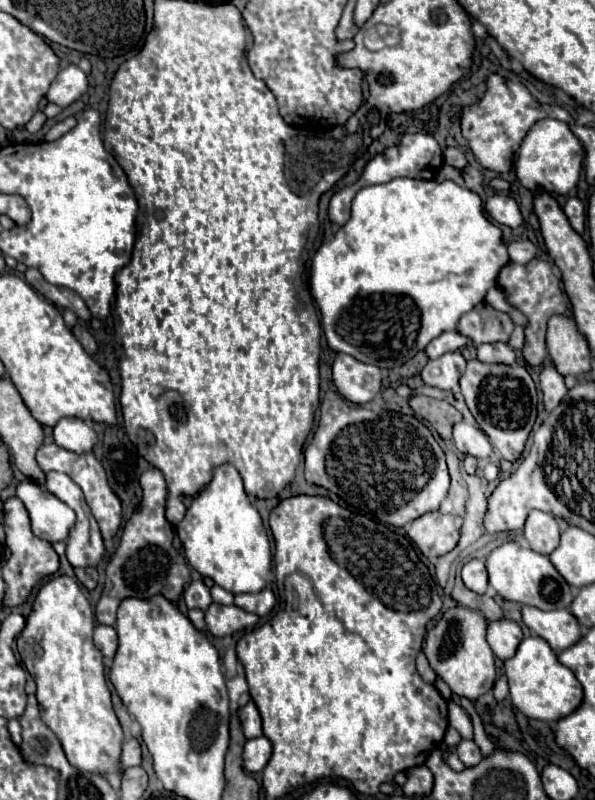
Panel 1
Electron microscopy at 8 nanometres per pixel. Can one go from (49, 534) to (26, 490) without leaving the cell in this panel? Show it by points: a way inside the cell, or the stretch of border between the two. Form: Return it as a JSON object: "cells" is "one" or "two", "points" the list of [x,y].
{"cells":"one","points":[[40,511]]}

